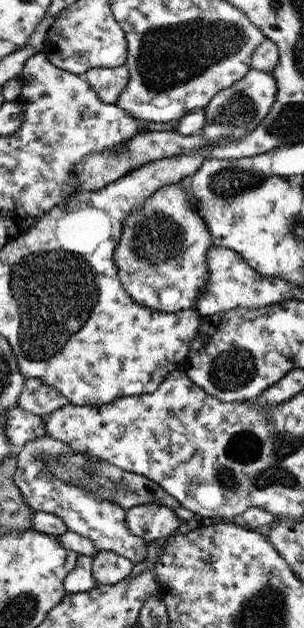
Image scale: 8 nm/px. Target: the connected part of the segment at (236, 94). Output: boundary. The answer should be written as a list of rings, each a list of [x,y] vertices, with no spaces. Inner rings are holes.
[[[250,69],[239,81],[231,84],[231,87],[219,91],[205,105],[207,123],[200,135],[207,138],[207,142],[215,142],[215,144],[241,140],[263,122],[275,103],[277,93],[275,78],[270,72]]]

